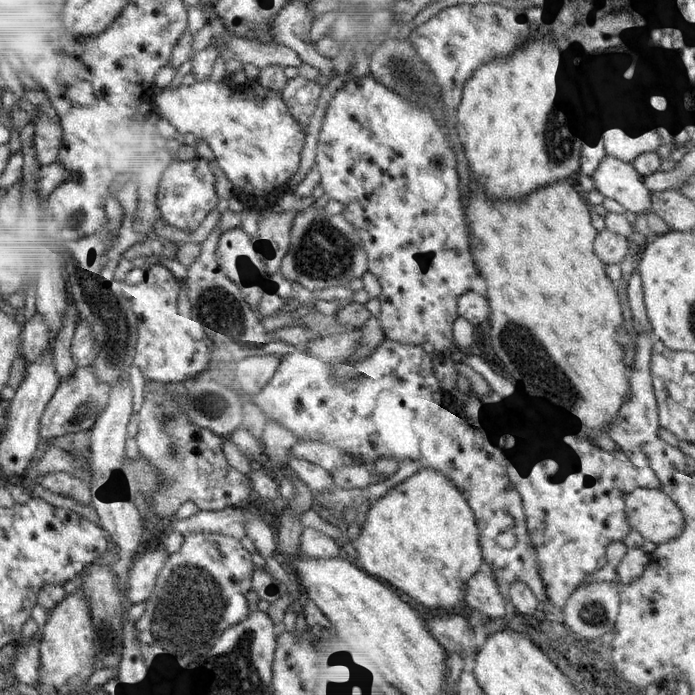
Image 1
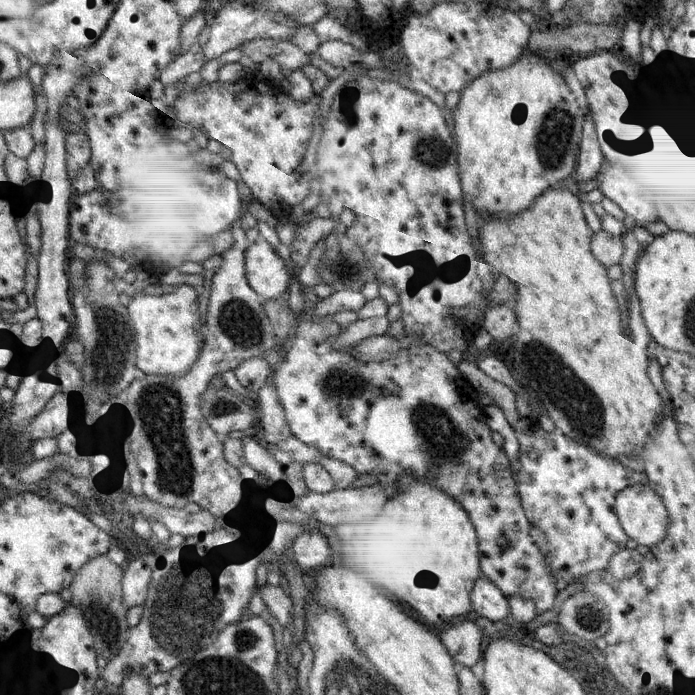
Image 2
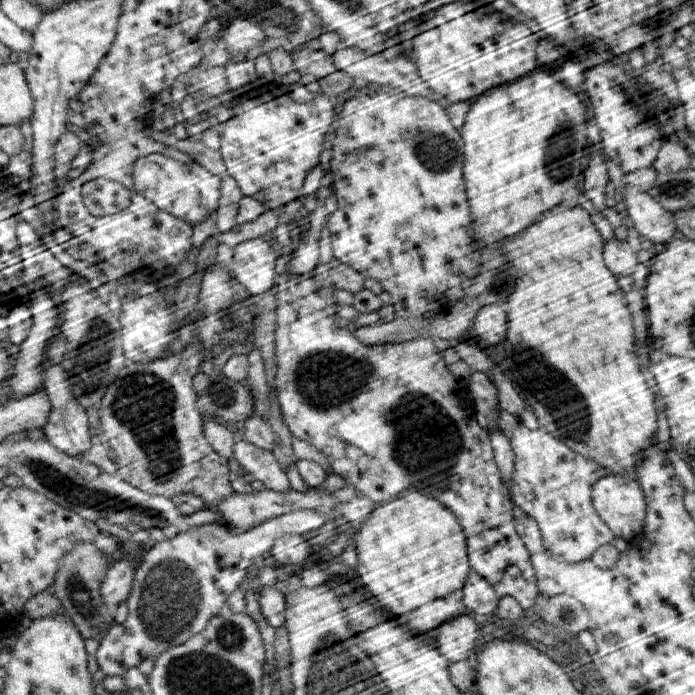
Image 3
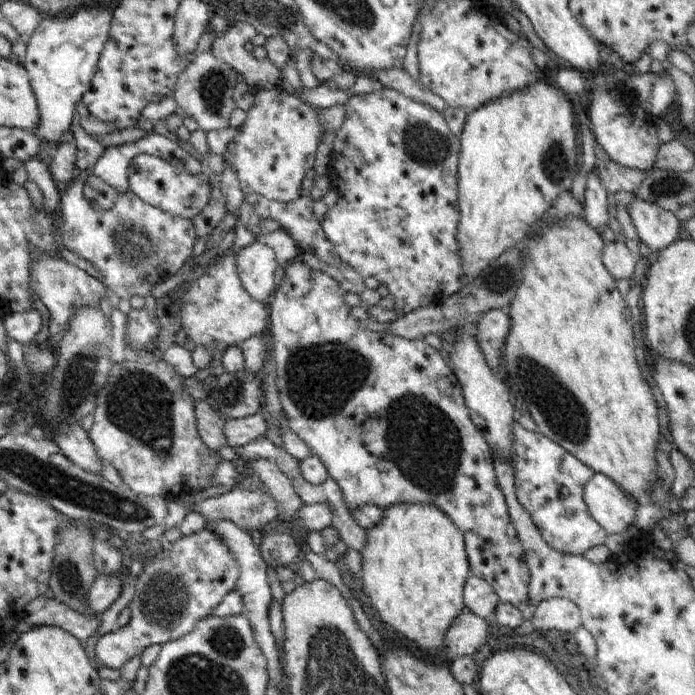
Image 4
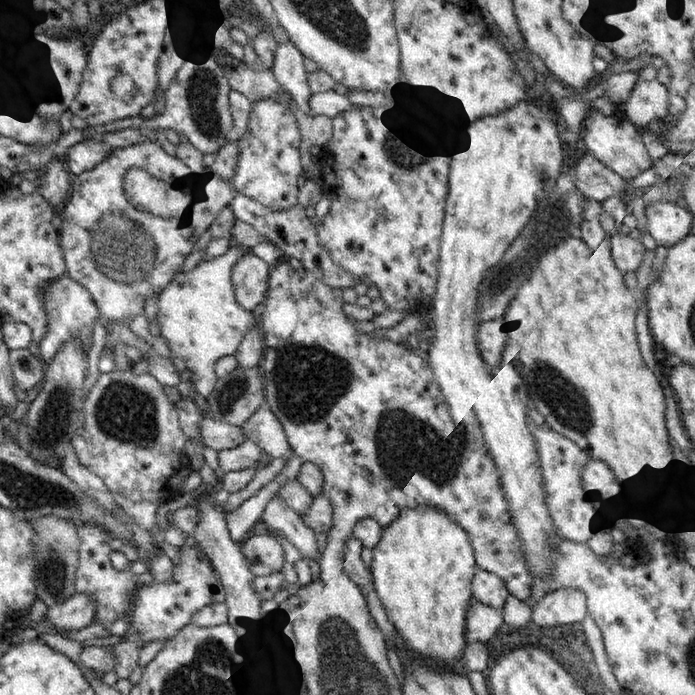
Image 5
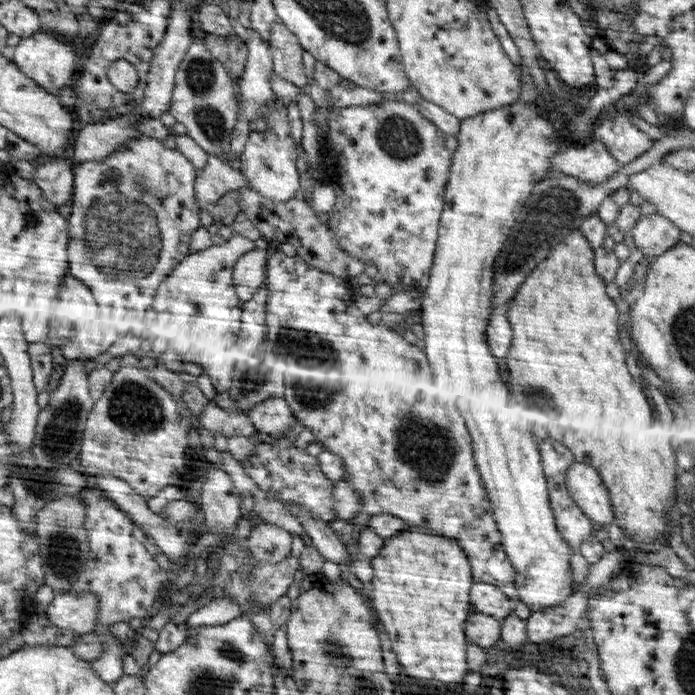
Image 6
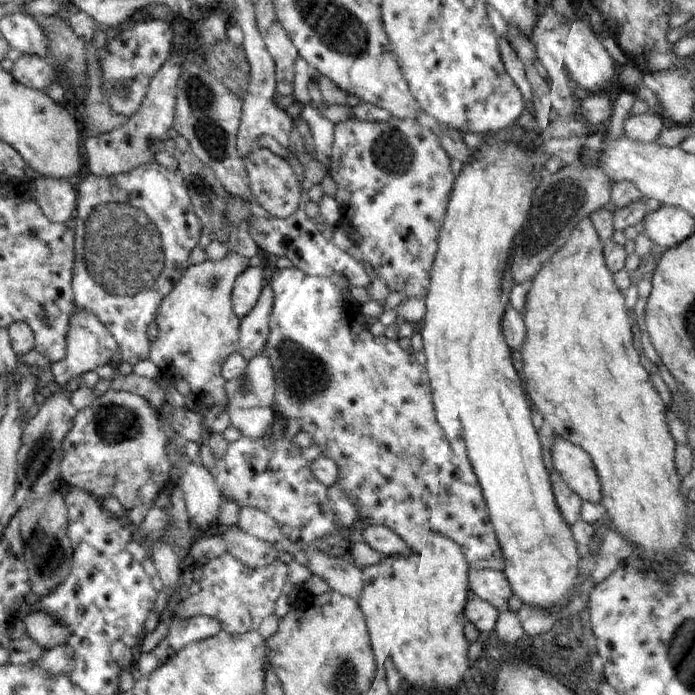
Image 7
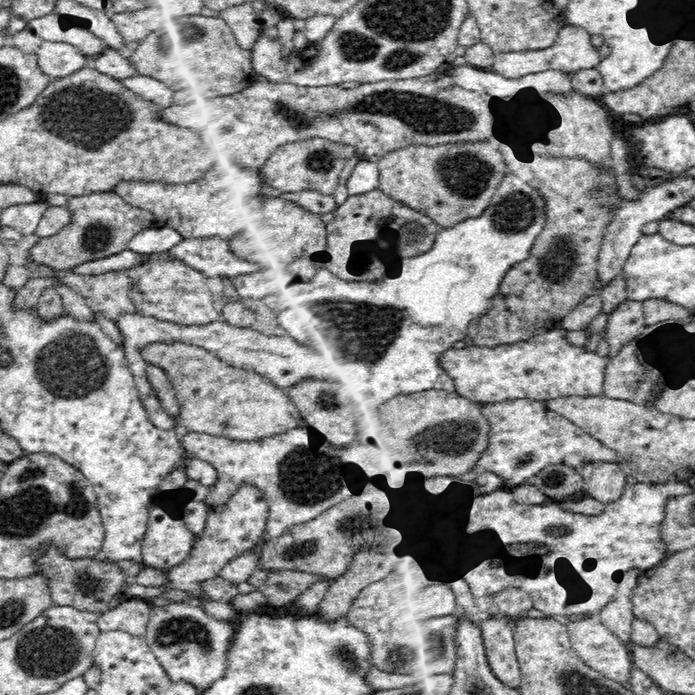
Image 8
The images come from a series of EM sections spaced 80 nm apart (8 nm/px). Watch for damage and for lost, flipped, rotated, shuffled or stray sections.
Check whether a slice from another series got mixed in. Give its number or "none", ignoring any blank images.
8

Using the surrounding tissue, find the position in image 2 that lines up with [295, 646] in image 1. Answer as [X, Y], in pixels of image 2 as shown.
[295, 648]

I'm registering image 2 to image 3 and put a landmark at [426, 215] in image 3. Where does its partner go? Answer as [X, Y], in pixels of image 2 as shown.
[414, 209]

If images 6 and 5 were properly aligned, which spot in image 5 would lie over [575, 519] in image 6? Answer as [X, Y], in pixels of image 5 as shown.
[577, 509]

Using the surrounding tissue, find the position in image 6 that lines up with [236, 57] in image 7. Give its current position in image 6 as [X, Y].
[233, 43]

